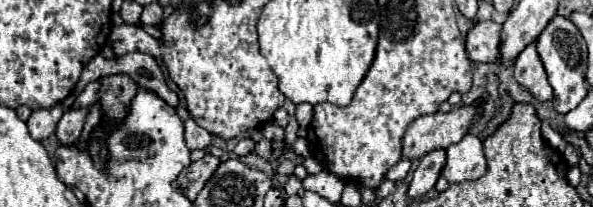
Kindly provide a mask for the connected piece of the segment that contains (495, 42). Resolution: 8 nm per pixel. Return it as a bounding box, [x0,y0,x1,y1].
[466,21,500,61]

